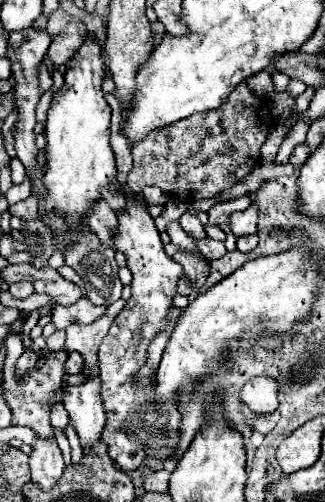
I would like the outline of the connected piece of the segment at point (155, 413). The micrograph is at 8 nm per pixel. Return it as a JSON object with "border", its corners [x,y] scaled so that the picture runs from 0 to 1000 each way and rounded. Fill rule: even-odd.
{"border":[[[394,400],[394,416],[363,428],[363,468],[357,496],[394,516],[394,536],[406,540],[406,592],[388,612],[351,635],[332,667],[314,675],[302,715],[308,715],[308,787],[320,795],[326,851],[314,878],[332,886],[332,902],[382,938],[406,938],[431,926],[449,906],[511,914],[548,894],[548,855],[554,823],[542,803],[492,795],[474,779],[474,755],[462,771],[425,775],[406,767],[406,747],[449,719],[449,691],[462,675],[511,651],[511,624],[529,612],[529,592],[542,588],[542,564],[560,552],[560,532],[505,504],[486,456],[462,432],[443,404]],[[437,659],[431,687],[406,687],[406,667]]]}

